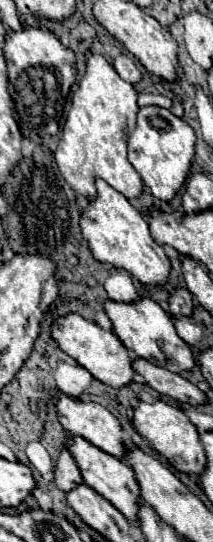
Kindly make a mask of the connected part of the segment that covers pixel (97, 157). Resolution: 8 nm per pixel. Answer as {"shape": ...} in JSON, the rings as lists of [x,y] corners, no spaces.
{"shape":[[[100,53],[90,55],[86,73],[72,95],[72,107],[62,127],[62,139],[54,151],[56,165],[62,177],[74,191],[94,199],[94,179],[102,177],[110,187],[120,191],[124,197],[134,199],[142,193],[142,179],[126,157],[126,139],[136,123],[138,113],[138,91],[132,83],[120,79],[112,63]]]}

